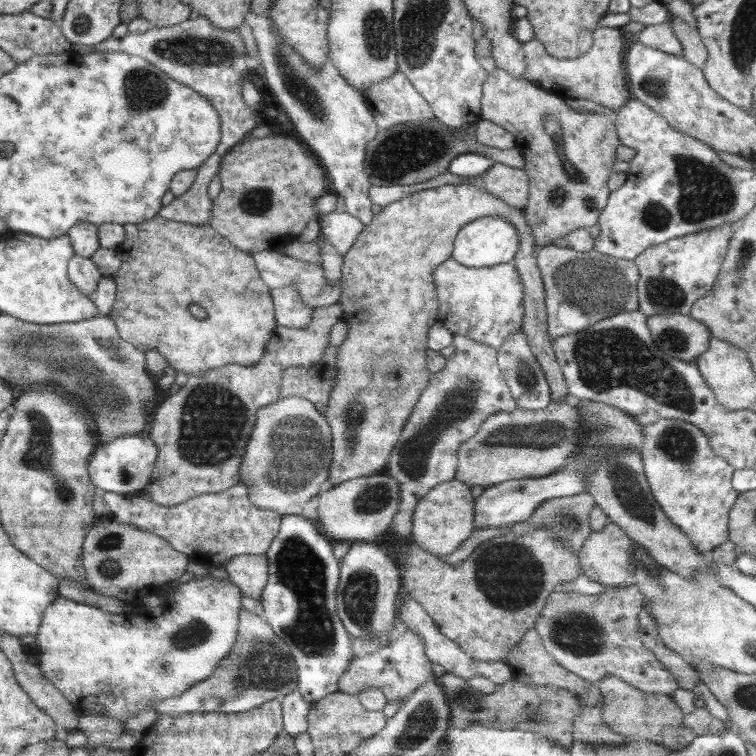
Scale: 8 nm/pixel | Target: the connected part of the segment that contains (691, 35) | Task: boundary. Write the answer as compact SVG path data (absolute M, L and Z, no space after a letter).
M670 17L668 24L683 46L681 54L688 62L702 69L708 58L707 48L699 35L696 27L692 27L682 21L680 17Z

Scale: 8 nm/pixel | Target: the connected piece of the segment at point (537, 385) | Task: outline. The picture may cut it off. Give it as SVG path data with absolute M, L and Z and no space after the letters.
M521 328L506 337L504 345L496 350L496 358L518 408L524 410L544 410L550 404L551 390L548 381L544 376L543 368L538 364L534 354L532 354L532 349L528 347L526 335Z

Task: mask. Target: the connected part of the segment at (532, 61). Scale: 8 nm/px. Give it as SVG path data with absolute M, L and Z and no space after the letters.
M598 27L593 34L593 43L588 52L572 59L559 59L547 53L545 46L536 38L521 45L524 51L525 78L532 84L564 99L584 98L606 108L619 109L632 98L625 70L624 40L622 29Z

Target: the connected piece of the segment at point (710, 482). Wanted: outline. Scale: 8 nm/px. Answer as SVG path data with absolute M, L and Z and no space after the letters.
M671 418L657 420L643 426L643 445L639 453L649 488L656 502L701 553L711 551L729 540L729 512L739 495L732 487L731 481L735 468L714 452L703 430L687 420Z

